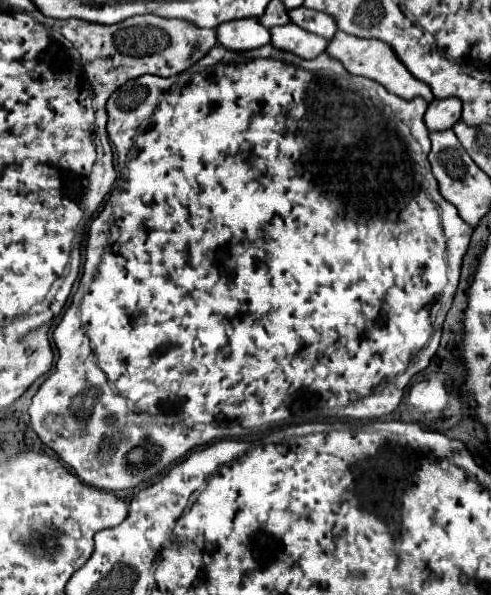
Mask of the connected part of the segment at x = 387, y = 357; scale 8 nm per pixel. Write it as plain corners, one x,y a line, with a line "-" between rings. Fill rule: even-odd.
271,44
259,48
265,58
257,58
251,52
253,50
235,52
223,46
215,46
203,60
197,62
195,68
169,78
147,74
127,80
107,100
107,132
109,140
113,140
117,148
119,176
105,202
103,212
93,220
89,228
85,266
79,288
73,296
71,306
53,332
59,360
29,406
31,426
43,444
53,448
59,458
69,464
75,474
89,486
109,492
139,488
155,480
173,464
173,446
177,446
177,442
185,440
189,448
195,448
207,446
221,438
233,438
235,432
231,428
235,424
229,422
279,424
287,420
299,424
315,418
323,420
327,416
337,416
335,408
343,408
347,404
355,408
359,406
357,420
377,420
391,414
399,406
411,378
429,366
433,354
439,348
442,323
447,310
451,308
459,280
457,260
449,260
447,256
449,244
445,238
441,212
435,208
435,204
445,204
445,198
439,196
435,178
427,178
429,194
425,184
421,184
421,176
433,176
428,161
429,154
425,158
419,142
403,142
401,136
397,136
393,130
389,146
389,124
393,118
385,112
387,100
375,100
371,88
365,86
369,80
351,76
345,70
343,74
337,74
333,70
311,72
309,68
301,68
321,64
337,66
337,62
331,62
327,54
321,54
313,60
303,60
299,56
277,50
-
305,70
315,76
313,82
311,78
305,80
-
303,118
309,120
309,128
305,128
305,132
301,132
-
77,396
83,398
83,402
73,404

